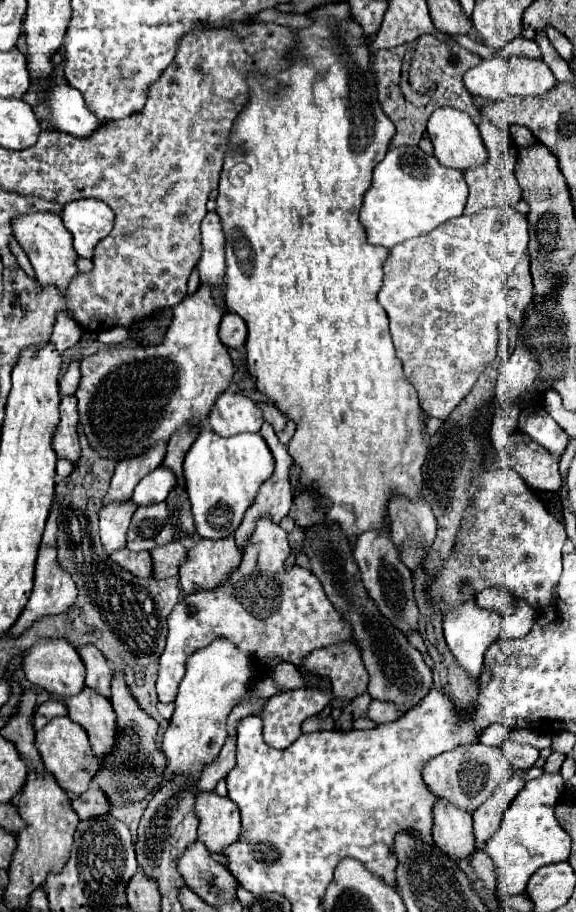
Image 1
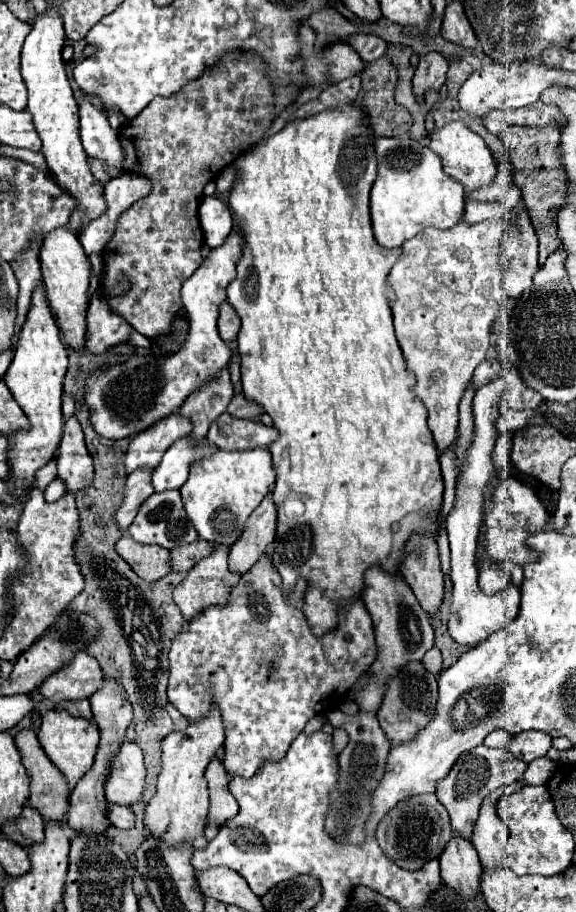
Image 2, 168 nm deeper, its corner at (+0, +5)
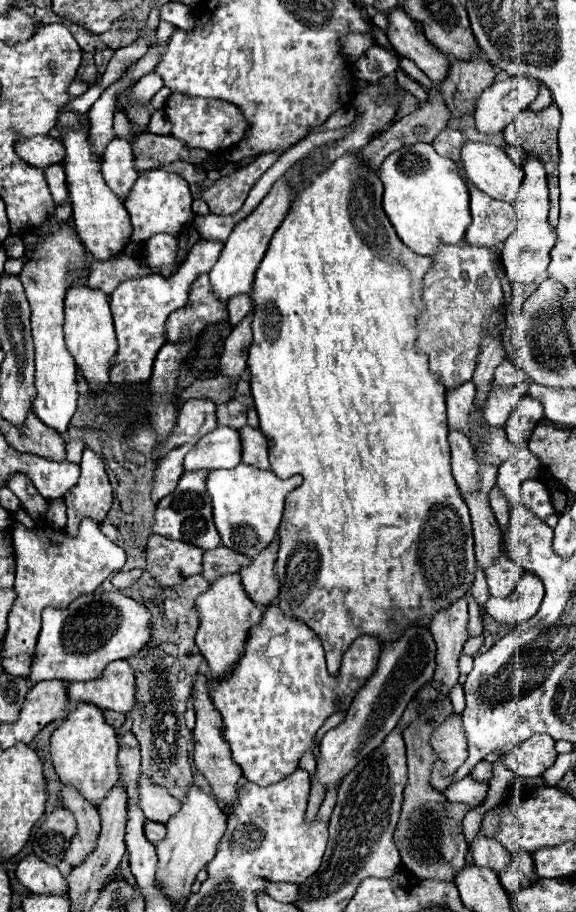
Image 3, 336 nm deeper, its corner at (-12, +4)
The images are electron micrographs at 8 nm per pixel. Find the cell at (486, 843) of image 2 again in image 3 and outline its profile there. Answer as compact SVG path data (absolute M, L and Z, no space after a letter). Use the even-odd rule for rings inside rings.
M513 852L511 862L505 868L503 874L499 874L499 880L509 896L515 896L521 888L527 888L539 880L535 874L535 862L527 852Z

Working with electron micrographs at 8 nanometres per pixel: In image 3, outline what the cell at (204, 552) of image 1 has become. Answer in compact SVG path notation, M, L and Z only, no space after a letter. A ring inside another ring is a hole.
M229 574L215 580L211 588L195 600L195 604L201 616L195 642L207 660L211 676L215 676L215 680L223 680L223 676L227 676L227 672L235 668L235 660L243 656L243 644L247 642L253 624L259 624L259 620L263 618L263 608L253 604L253 600L245 594L239 574Z

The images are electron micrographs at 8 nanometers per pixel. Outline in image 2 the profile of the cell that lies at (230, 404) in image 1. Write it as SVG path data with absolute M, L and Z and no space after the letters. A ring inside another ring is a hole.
M221 413L209 427L207 439L215 443L219 449L249 449L249 447L267 447L279 439L279 431L273 427L265 427L261 421L239 419Z

